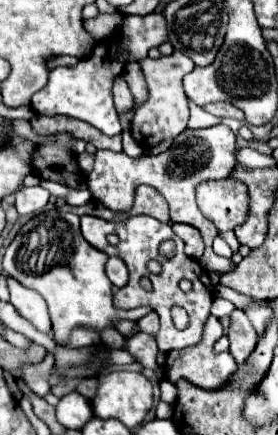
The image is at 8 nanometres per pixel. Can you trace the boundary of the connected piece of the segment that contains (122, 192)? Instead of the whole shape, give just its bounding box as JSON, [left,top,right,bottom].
[87,125,237,273]

